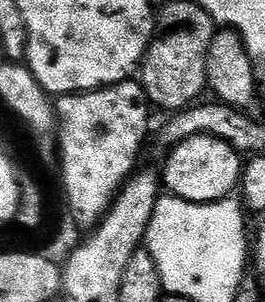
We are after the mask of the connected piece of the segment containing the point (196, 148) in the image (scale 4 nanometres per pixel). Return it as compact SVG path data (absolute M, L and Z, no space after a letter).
M201 134L173 147L165 158L166 167L160 170L160 182L175 198L183 198L186 202L220 202L239 189L244 162L224 140Z

